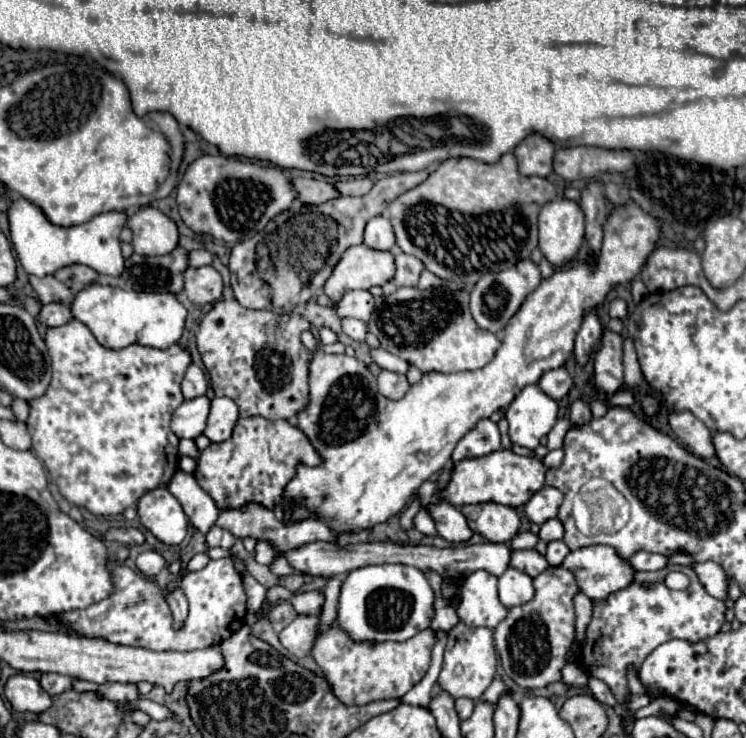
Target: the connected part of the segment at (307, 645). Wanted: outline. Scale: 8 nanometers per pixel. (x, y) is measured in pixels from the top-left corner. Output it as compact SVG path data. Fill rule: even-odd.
M298 615L288 627L280 631L280 643L296 657L304 657L310 653L316 637L316 627L319 618L313 616Z

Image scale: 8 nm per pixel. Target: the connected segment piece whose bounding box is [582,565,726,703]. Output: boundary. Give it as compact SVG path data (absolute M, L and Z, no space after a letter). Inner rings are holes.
M668 565L660 571L638 571L636 585L630 585L620 593L612 593L612 597L608 597L608 601L604 603L594 603L594 615L586 631L586 641L582 643L582 663L586 671L602 679L612 689L614 697L622 703L628 695L626 667L630 663L640 667L648 653L670 639L700 641L704 637L716 635L724 623L724 613L724 601L710 597L698 581L698 575L690 567ZM670 571L688 575L690 585L684 591L668 589L664 577ZM644 583L648 583L650 587L646 589Z

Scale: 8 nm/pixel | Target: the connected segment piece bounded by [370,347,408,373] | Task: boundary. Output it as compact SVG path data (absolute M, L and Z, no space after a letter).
M382 347L370 349L370 357L372 357L372 361L374 361L378 367L382 367L382 369L390 369L390 371L396 371L396 373L406 373L406 369L408 369L408 363L406 363L406 361L402 361L400 357L388 353L388 351L382 349Z

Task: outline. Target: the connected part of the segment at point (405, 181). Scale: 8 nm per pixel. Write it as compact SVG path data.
M426 169L422 171L416 171L416 173L398 173L398 175L390 175L390 177L382 177L374 183L374 187L370 189L370 193L362 195L362 197L336 197L332 201L326 201L324 205L320 205L320 209L312 209L312 213L322 213L322 215L330 215L334 217L336 225L338 225L338 239L332 247L332 253L328 257L328 263L336 263L338 257L352 245L360 245L362 243L362 231L364 231L364 225L368 219L376 217L376 215L382 215L388 207L390 201L394 201L400 193L406 193L408 189L416 187L420 181L424 181L430 173Z

